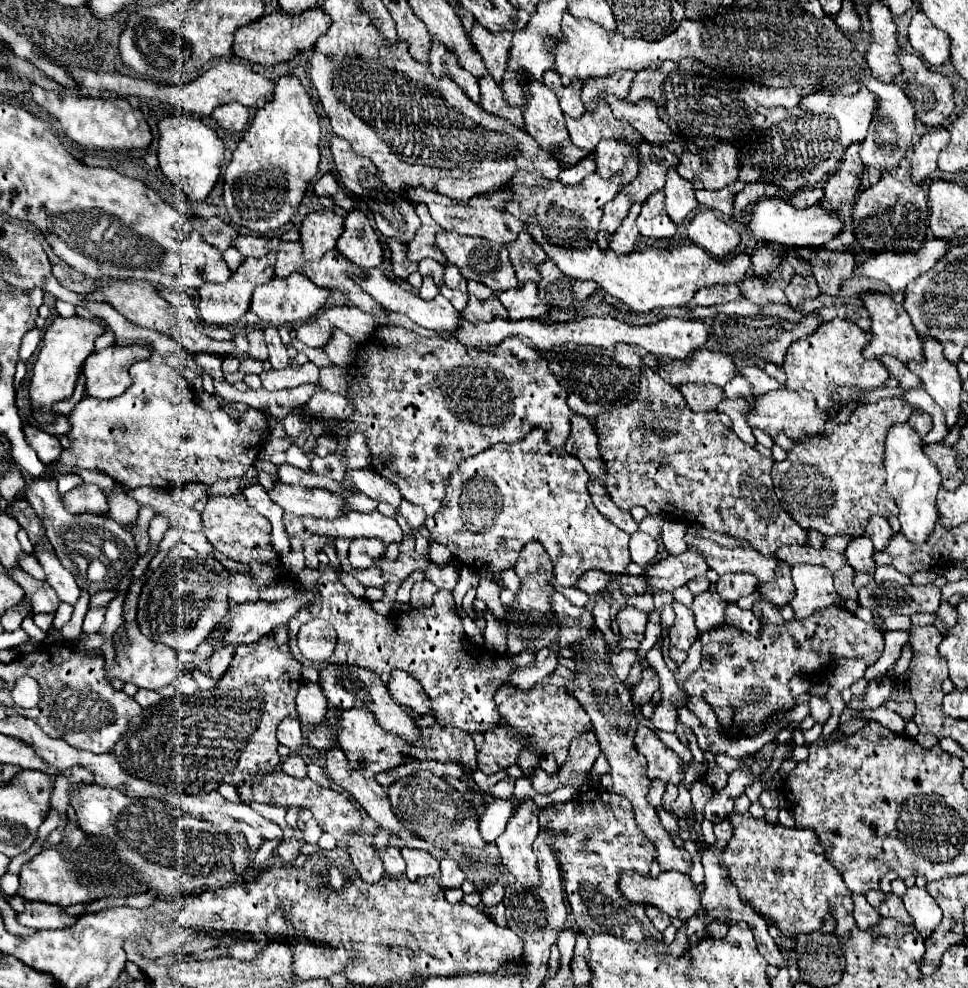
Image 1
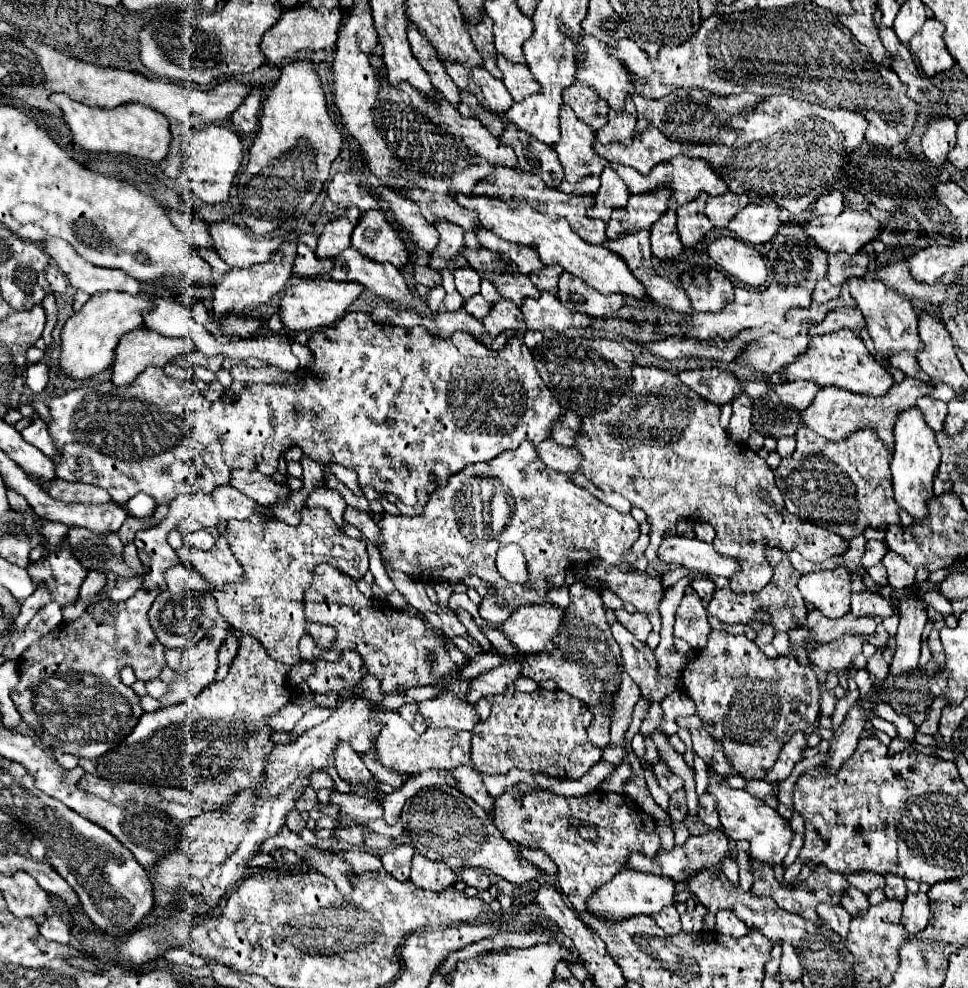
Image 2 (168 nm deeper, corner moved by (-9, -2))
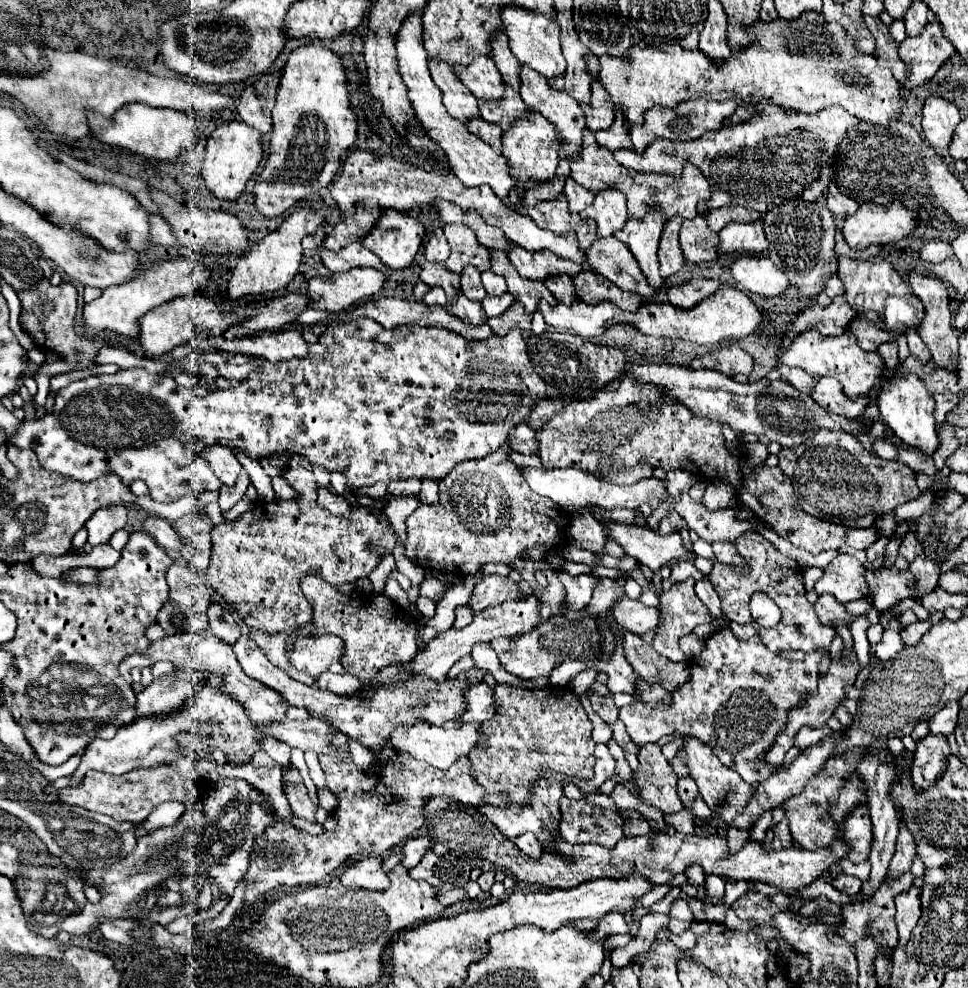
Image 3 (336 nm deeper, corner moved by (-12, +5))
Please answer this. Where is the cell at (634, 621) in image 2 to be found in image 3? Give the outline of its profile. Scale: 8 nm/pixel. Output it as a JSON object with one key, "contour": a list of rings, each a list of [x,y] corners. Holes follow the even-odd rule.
{"contour":[[[623,597],[613,607],[613,617],[623,629],[629,629],[631,633],[645,633],[649,629],[655,629],[659,623],[659,609],[645,607],[641,601],[633,601],[629,597]]]}

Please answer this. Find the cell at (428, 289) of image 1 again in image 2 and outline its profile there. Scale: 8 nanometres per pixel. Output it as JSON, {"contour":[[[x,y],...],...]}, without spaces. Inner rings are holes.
{"contour":[[[442,286],[432,288],[432,290],[430,290],[430,294],[428,294],[428,298],[426,298],[428,306],[430,306],[434,312],[442,310],[442,300],[444,300],[444,288],[442,288]]]}

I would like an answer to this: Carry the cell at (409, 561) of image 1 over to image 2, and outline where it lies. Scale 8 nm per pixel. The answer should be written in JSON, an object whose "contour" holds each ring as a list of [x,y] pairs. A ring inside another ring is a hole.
{"contour":[[[522,442],[520,448],[510,450],[510,452],[502,452],[502,454],[498,454],[494,460],[466,466],[462,472],[454,474],[454,476],[448,480],[448,484],[446,484],[444,488],[438,488],[436,492],[430,494],[430,502],[428,502],[424,514],[420,514],[420,516],[402,516],[402,514],[400,514],[400,516],[394,516],[394,514],[384,514],[384,516],[378,520],[378,528],[380,528],[380,556],[382,556],[382,562],[384,562],[384,568],[386,568],[386,570],[400,570],[400,572],[404,572],[404,574],[408,574],[408,576],[412,576],[412,578],[416,578],[416,580],[430,580],[430,582],[438,582],[438,580],[454,582],[454,580],[462,580],[462,578],[468,576],[468,574],[476,574],[478,578],[482,578],[484,582],[488,582],[488,584],[490,584],[490,590],[488,590],[486,598],[482,600],[480,616],[482,616],[484,620],[496,624],[496,626],[502,624],[502,620],[506,620],[506,616],[510,616],[510,612],[514,612],[514,608],[518,608],[518,606],[522,606],[522,604],[546,604],[546,598],[544,598],[544,596],[546,596],[548,588],[550,588],[550,586],[554,586],[554,588],[556,588],[556,586],[562,586],[562,584],[564,584],[564,578],[566,578],[566,574],[568,574],[568,570],[570,570],[572,566],[576,566],[576,564],[588,564],[588,562],[592,562],[592,560],[604,560],[604,562],[608,562],[608,564],[614,564],[614,566],[622,568],[624,572],[626,572],[626,570],[630,572],[632,566],[624,560],[624,554],[626,554],[628,550],[632,550],[634,542],[636,542],[638,536],[640,536],[640,526],[638,526],[638,522],[636,522],[630,514],[620,514],[618,510],[606,506],[606,504],[600,502],[596,496],[592,496],[586,488],[580,488],[578,484],[574,484],[574,480],[572,480],[568,474],[562,474],[562,472],[556,472],[556,470],[548,468],[548,466],[540,460],[540,456],[538,456],[538,452],[536,452],[536,446],[530,444],[530,442]],[[510,542],[518,544],[518,546],[522,548],[524,556],[526,556],[530,586],[512,584],[512,582],[504,580],[504,578],[500,576],[500,572],[496,570],[496,550],[498,550],[500,546],[510,544]],[[498,596],[504,598],[504,604],[502,604],[502,606],[496,602]]]}

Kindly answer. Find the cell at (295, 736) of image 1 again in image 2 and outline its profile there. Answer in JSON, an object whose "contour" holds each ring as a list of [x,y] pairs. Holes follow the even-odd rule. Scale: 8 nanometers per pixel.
{"contour":[[[286,704],[286,708],[282,708],[280,712],[272,714],[270,720],[266,720],[266,724],[272,728],[272,730],[282,730],[282,732],[290,732],[294,730],[294,726],[298,724],[298,720],[304,716],[302,708],[300,706],[294,706],[294,704]]]}

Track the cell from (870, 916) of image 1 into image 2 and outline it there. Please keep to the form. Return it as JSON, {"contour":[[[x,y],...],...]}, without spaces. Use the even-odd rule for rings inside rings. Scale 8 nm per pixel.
{"contour":[[[848,886],[848,890],[844,892],[842,896],[842,906],[852,914],[852,916],[858,916],[862,912],[866,912],[866,908],[870,908],[870,902],[868,902],[868,896],[864,892],[860,892],[858,888],[854,886]]]}

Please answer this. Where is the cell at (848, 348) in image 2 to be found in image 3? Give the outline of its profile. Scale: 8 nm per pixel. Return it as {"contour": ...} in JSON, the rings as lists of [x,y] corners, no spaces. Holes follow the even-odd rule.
{"contour":[[[817,331],[799,333],[797,337],[791,339],[787,349],[779,351],[779,363],[791,365],[791,367],[801,367],[805,373],[809,373],[813,377],[835,377],[841,383],[843,393],[849,399],[857,399],[861,395],[871,393],[875,383],[879,381],[881,367],[883,367],[881,355],[877,351],[873,351],[873,353],[863,351],[851,331],[847,331],[839,337],[823,337]]]}

